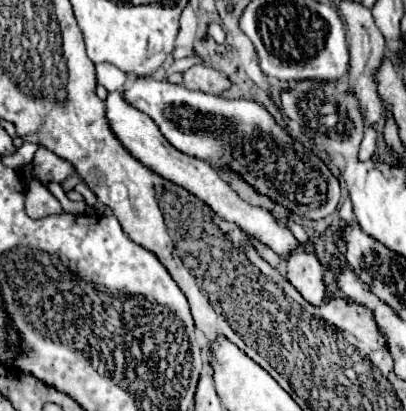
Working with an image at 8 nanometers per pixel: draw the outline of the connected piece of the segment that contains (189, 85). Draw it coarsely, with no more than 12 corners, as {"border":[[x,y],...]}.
{"border":[[194,65],[182,73],[186,89],[216,95],[230,81],[210,67]]}

